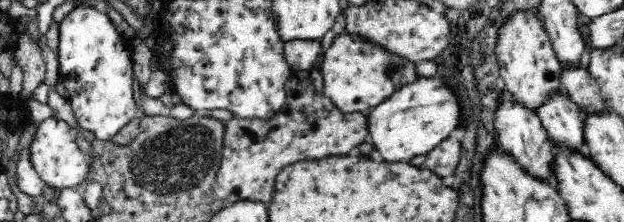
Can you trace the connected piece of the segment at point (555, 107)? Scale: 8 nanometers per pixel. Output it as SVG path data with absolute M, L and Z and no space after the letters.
M563 92L552 93L535 112L553 143L580 153L585 152L584 115L567 95Z

